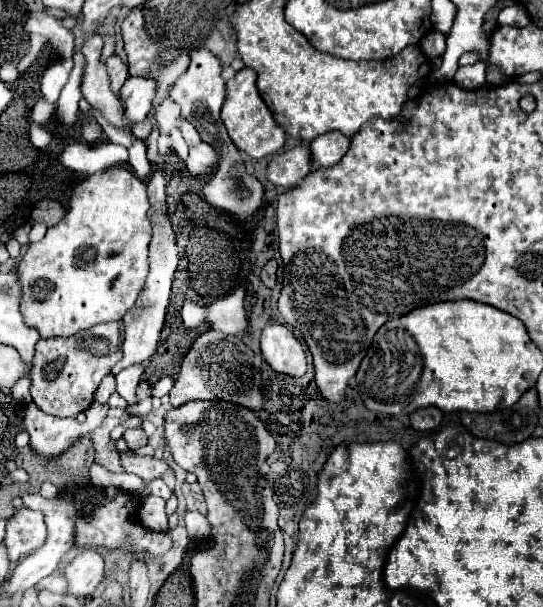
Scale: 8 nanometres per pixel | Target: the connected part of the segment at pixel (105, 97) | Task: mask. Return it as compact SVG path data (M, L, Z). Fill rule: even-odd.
M99 34L91 36L83 46L81 54L85 56L85 68L81 76L81 94L89 100L89 104L113 124L119 126L121 122L121 106L117 94L109 88L109 74L105 62L101 60L103 40Z

